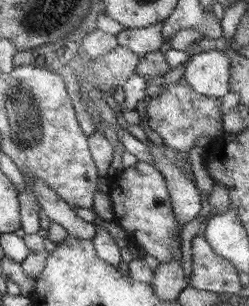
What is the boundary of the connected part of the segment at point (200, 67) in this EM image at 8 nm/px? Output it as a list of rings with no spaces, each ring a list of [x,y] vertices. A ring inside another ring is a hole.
[[[209,48],[193,55],[182,75],[196,93],[222,98],[230,91],[229,72],[230,61],[223,51]]]

